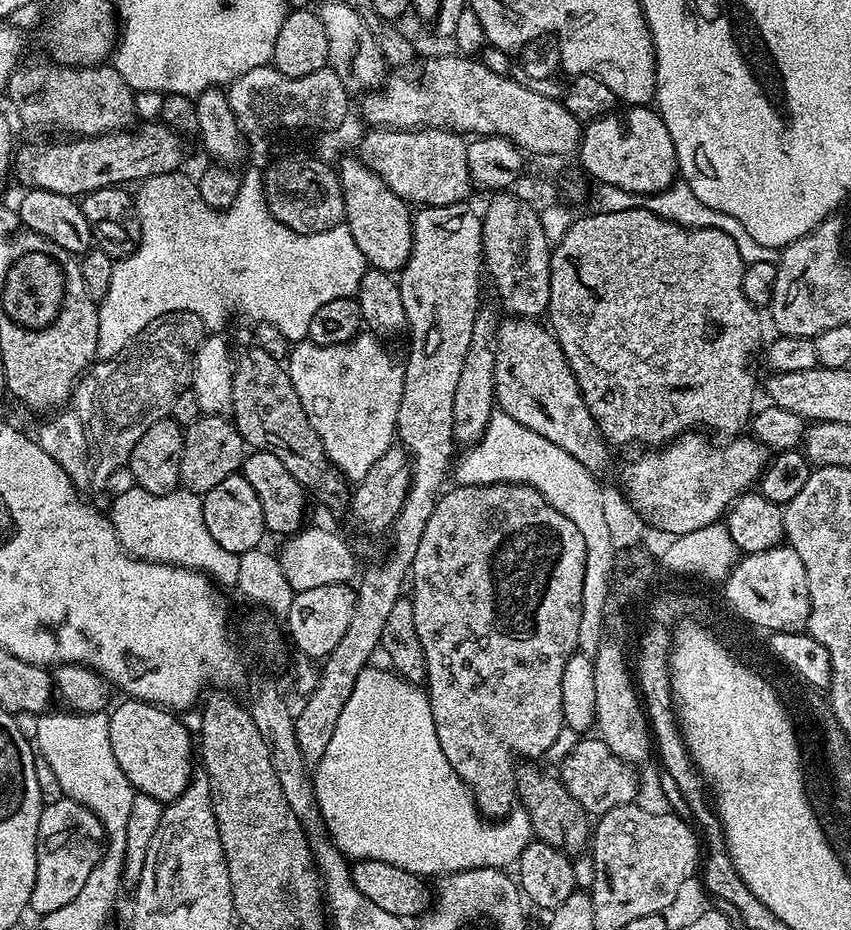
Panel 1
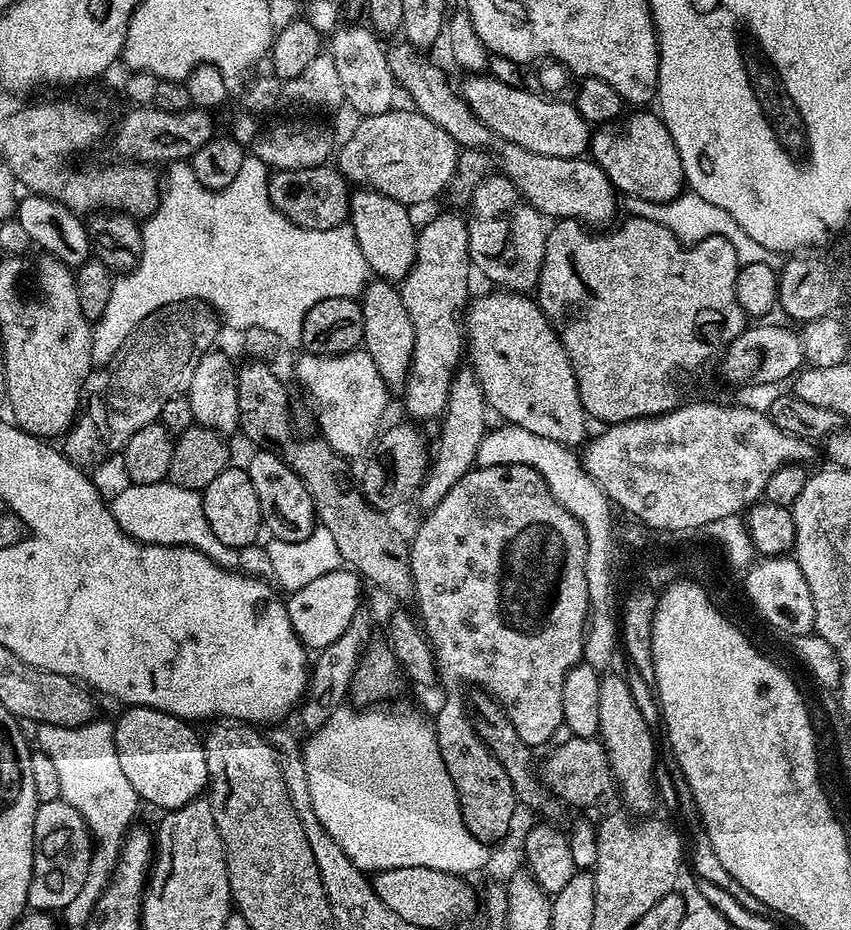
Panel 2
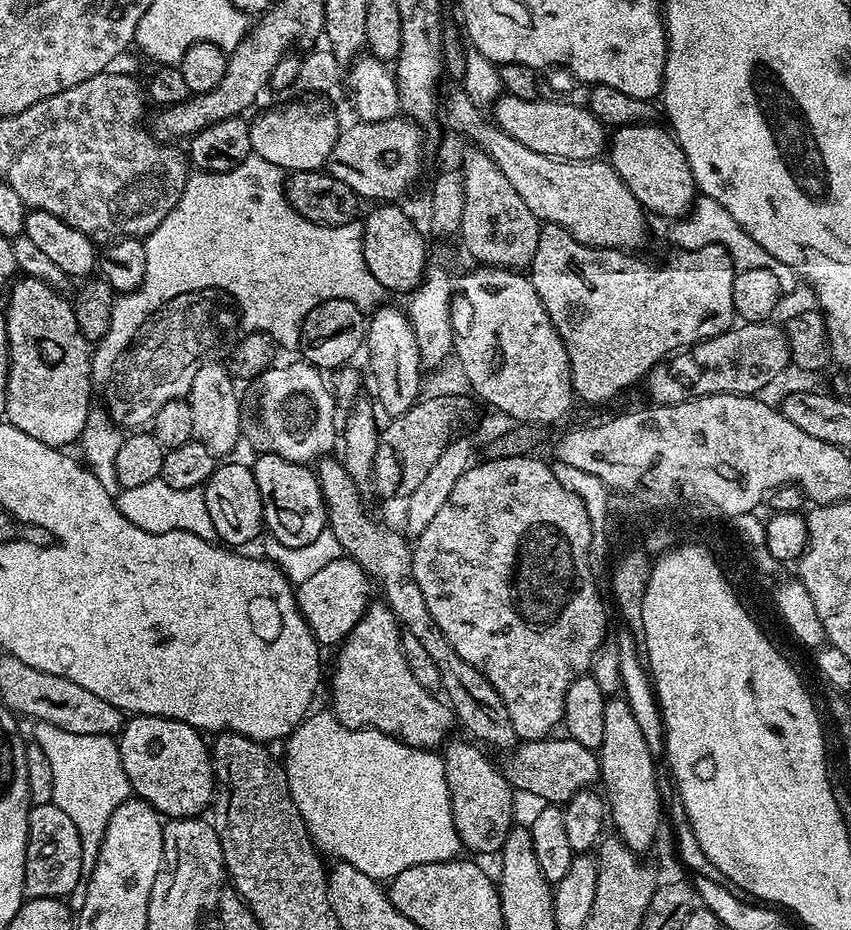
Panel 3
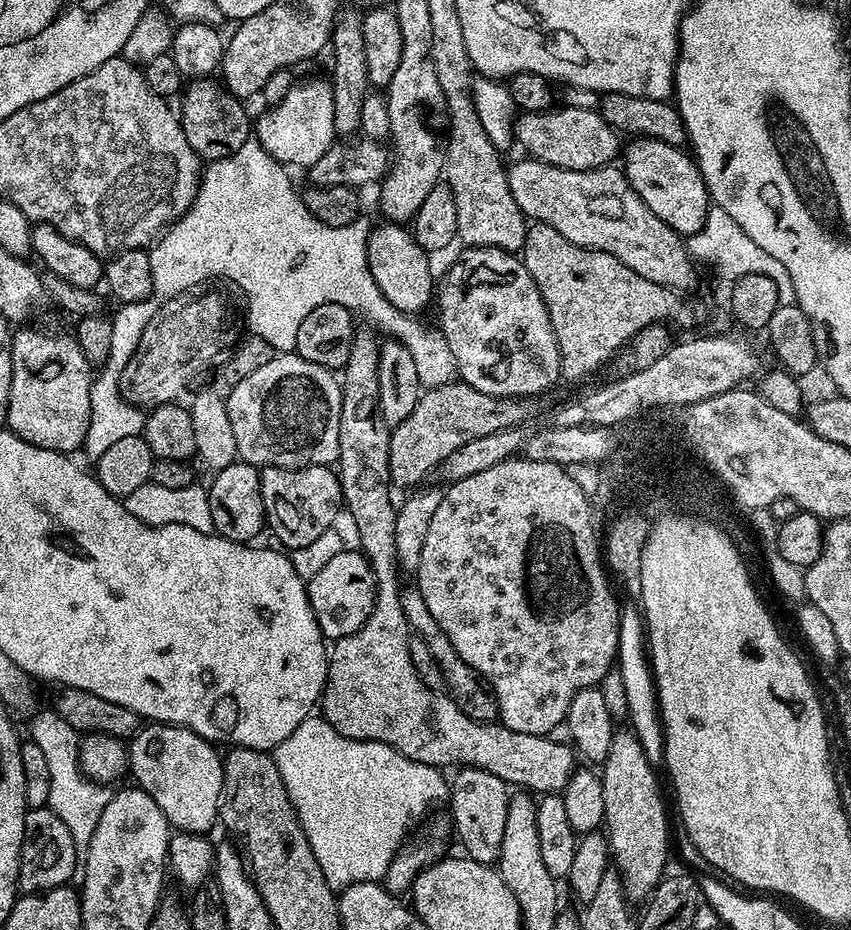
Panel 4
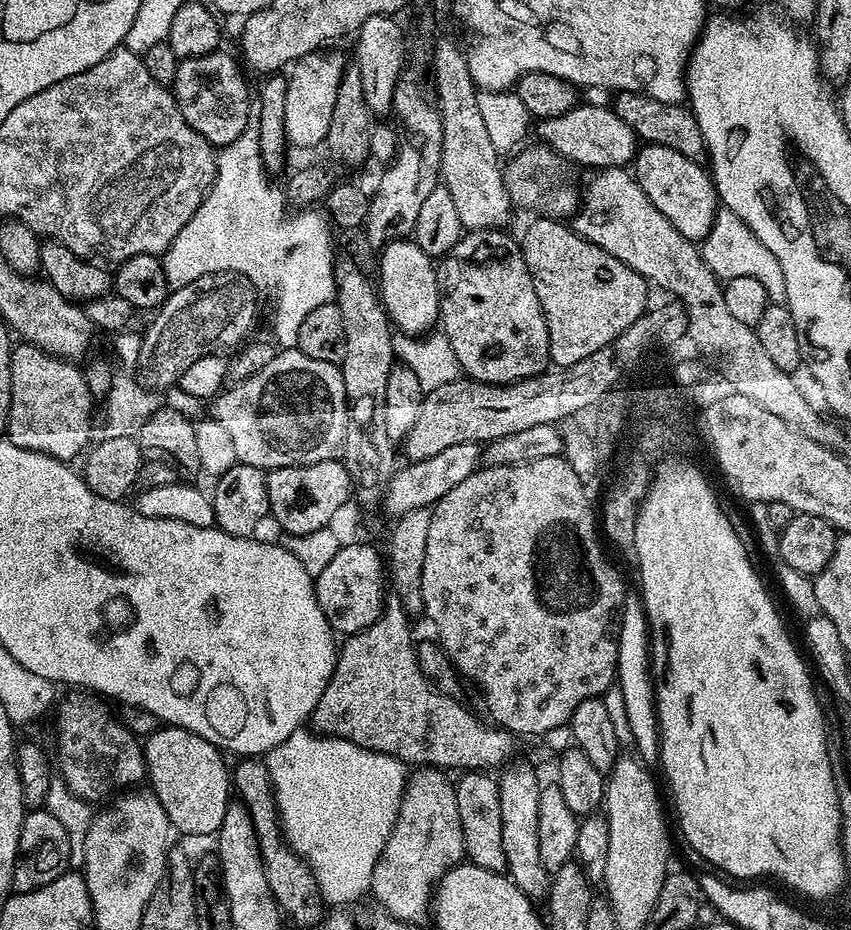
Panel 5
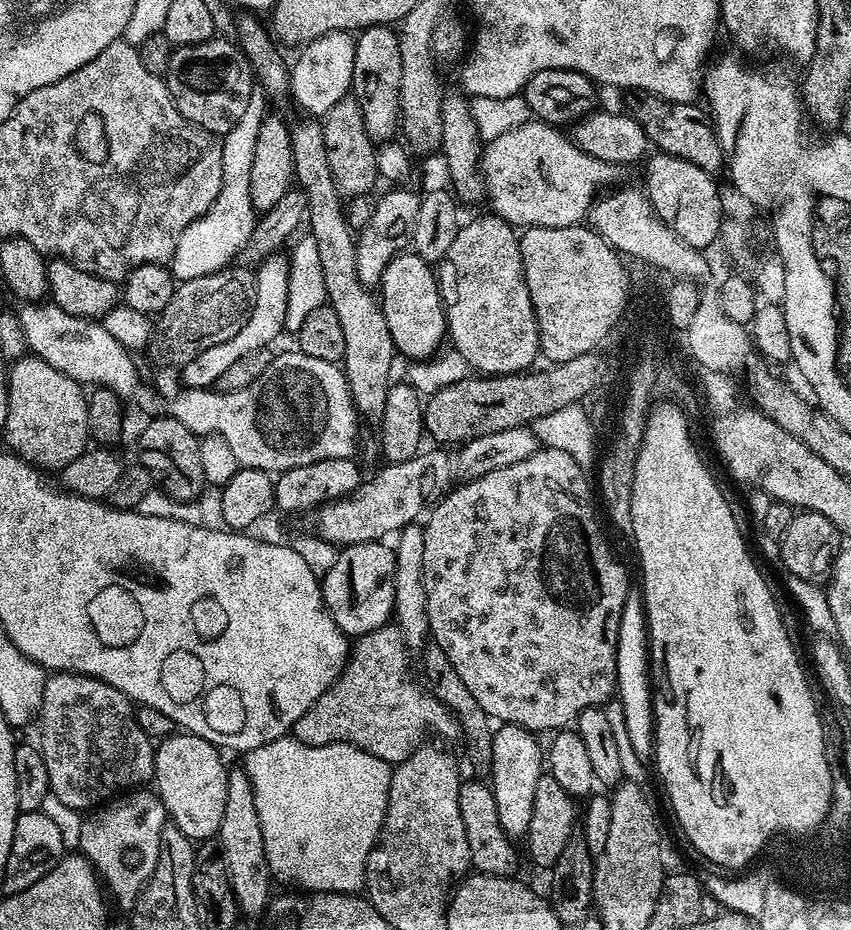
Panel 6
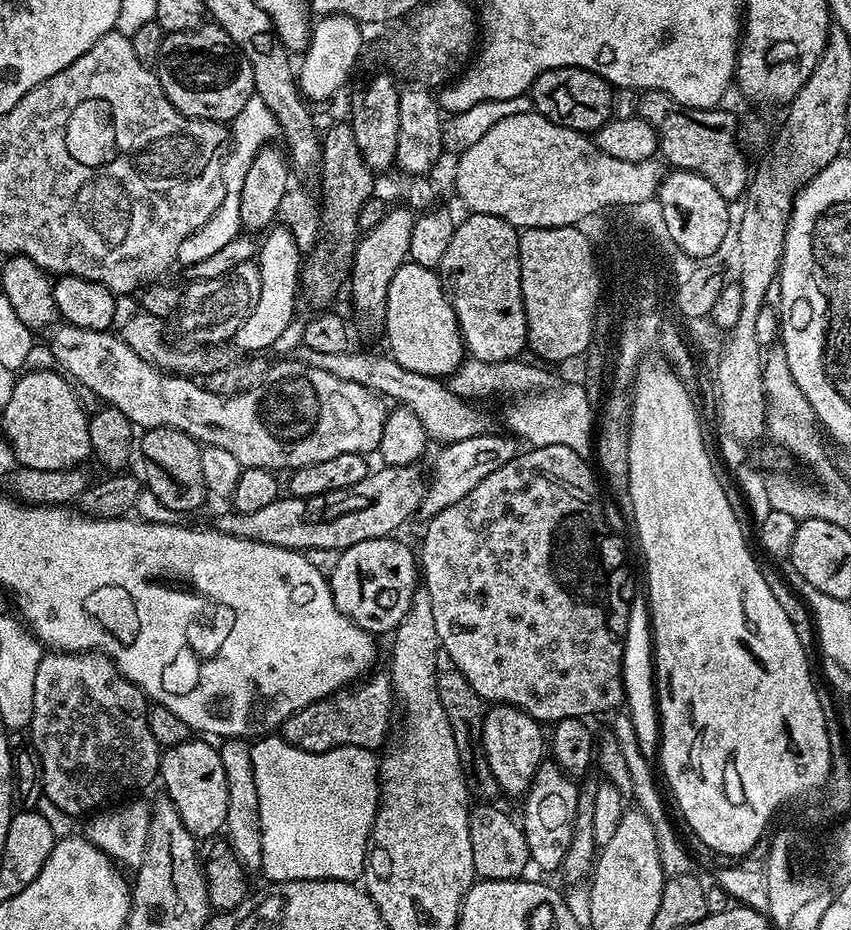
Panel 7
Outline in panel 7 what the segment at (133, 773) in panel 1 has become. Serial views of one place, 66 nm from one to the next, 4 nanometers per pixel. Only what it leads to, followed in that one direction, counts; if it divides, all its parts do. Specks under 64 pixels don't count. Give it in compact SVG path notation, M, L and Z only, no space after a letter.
M190 738L178 746L163 749L160 757L159 783L164 783L167 799L178 806L186 830L197 838L215 837L226 822L226 770L222 770L219 751L207 743L211 744L204 738Z

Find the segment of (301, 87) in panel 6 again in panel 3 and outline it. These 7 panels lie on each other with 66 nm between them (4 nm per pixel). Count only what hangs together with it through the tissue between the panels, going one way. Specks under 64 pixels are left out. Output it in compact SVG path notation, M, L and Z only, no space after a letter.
M316 94L307 98L309 100L292 100L285 108L268 108L248 126L253 153L266 158L266 162L274 162L274 166L288 174L323 169L342 131L342 123L335 110L324 101L327 99Z

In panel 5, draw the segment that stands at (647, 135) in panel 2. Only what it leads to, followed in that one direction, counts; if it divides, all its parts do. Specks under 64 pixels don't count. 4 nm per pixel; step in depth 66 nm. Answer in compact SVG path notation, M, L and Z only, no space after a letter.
M645 143L634 157L634 175L638 186L646 190L646 198L658 206L678 234L693 242L702 242L708 236L718 207L711 175L705 169L703 172L700 166L686 154L678 154L678 150L665 144Z

